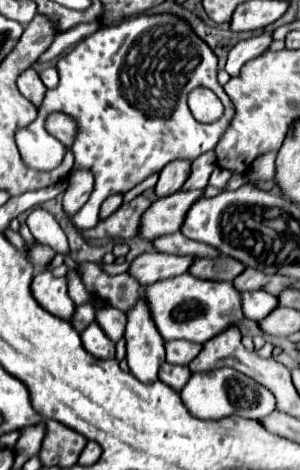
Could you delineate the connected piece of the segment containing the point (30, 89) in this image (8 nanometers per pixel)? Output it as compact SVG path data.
M28 68L26 72L22 72L16 80L16 86L20 90L20 94L24 98L28 98L34 106L40 106L42 100L44 100L44 94L46 94L46 86L42 84L40 76L36 74L34 68Z

